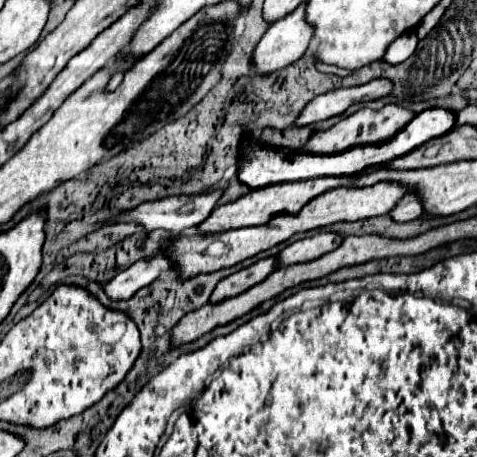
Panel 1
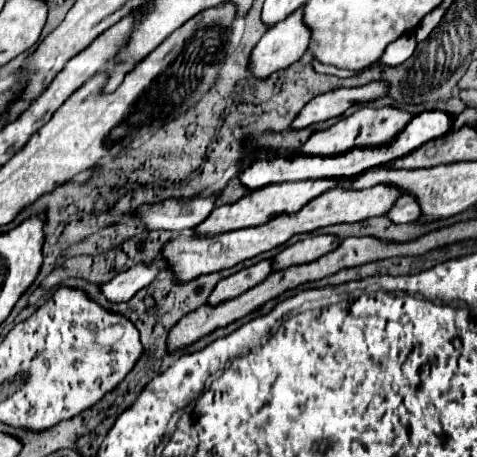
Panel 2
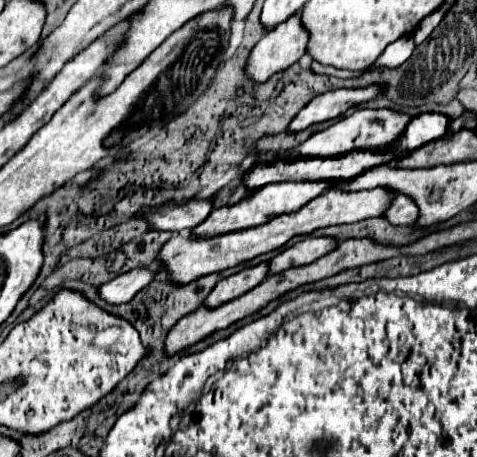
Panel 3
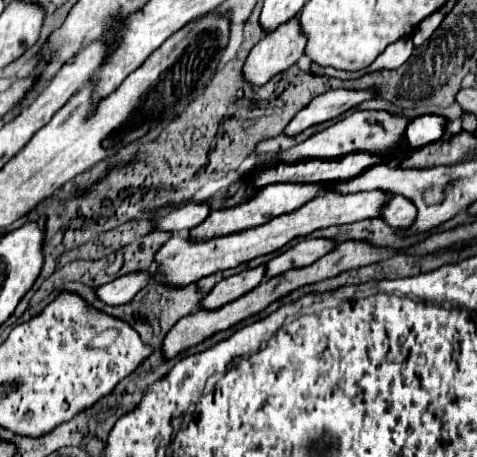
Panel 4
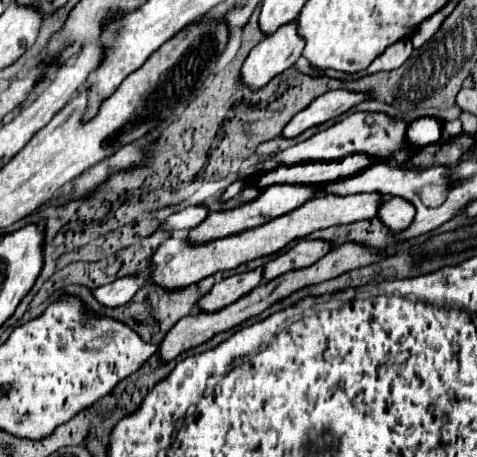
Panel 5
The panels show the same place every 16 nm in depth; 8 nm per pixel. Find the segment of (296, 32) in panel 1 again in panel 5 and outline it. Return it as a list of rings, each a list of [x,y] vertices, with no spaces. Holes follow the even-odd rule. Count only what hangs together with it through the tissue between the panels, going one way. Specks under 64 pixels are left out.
[[[292,20],[280,26],[252,48],[242,66],[242,80],[250,88],[262,88],[272,80],[272,76],[288,70],[302,56],[304,38],[296,24],[298,22]]]

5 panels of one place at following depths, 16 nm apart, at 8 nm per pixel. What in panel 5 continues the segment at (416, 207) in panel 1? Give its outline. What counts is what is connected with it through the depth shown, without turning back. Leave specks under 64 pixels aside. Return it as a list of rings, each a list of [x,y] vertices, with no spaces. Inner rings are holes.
[[[394,196],[394,198],[388,198],[382,208],[380,208],[380,214],[378,218],[390,228],[390,230],[404,230],[412,224],[416,216],[416,210],[414,210],[414,204],[404,200],[402,196]]]

